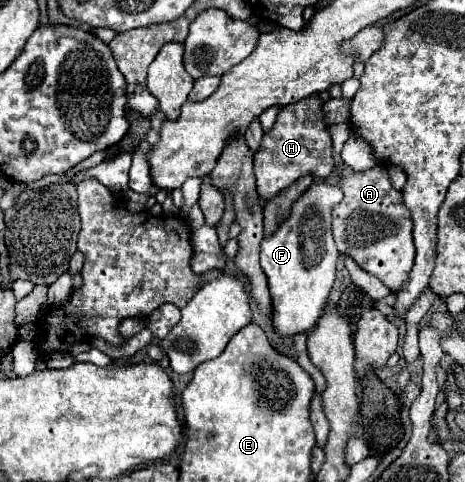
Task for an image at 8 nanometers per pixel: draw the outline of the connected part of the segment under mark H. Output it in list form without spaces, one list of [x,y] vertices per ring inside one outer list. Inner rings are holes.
[[[308,96],[300,102],[288,104],[280,110],[270,132],[264,134],[262,144],[254,156],[256,190],[264,202],[292,184],[300,174],[312,174],[326,178],[332,172],[332,140],[328,126],[322,122],[322,100]]]

